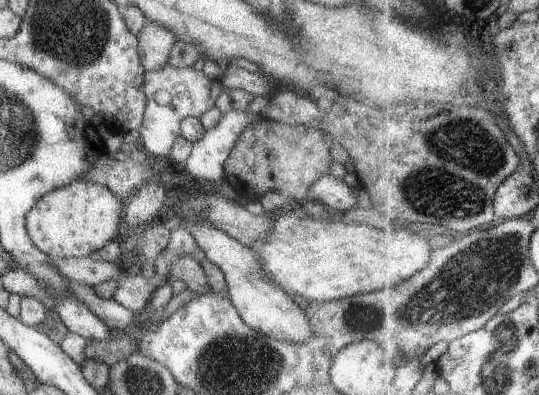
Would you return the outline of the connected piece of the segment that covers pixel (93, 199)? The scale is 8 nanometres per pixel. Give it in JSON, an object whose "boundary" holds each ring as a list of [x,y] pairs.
{"boundary":[[[73,180],[42,195],[25,214],[24,229],[30,243],[49,258],[87,257],[114,239],[123,228],[121,200],[96,183]]]}

